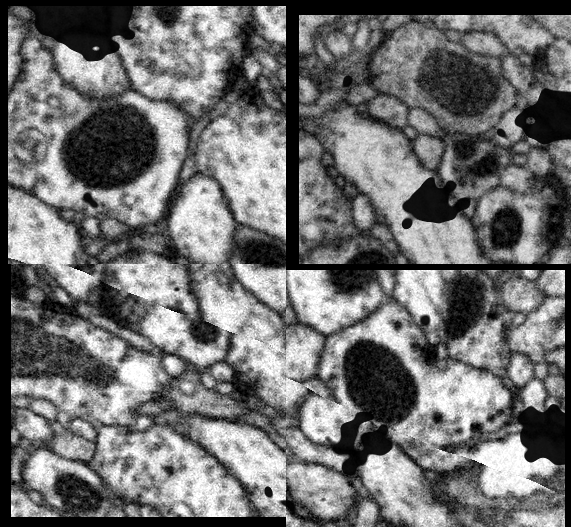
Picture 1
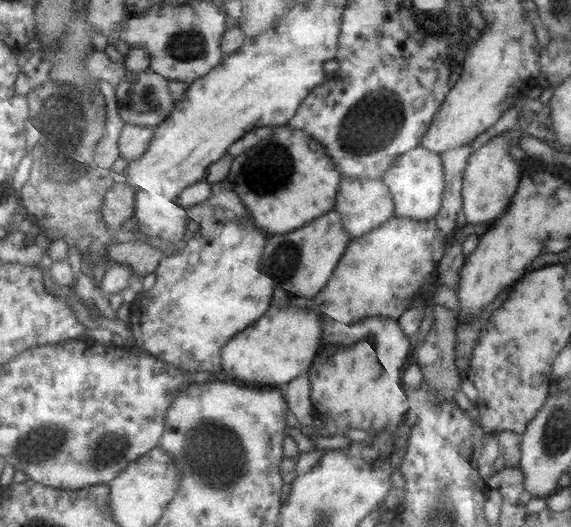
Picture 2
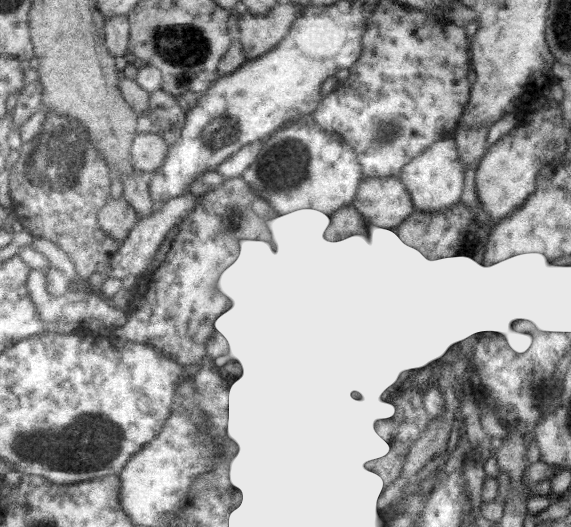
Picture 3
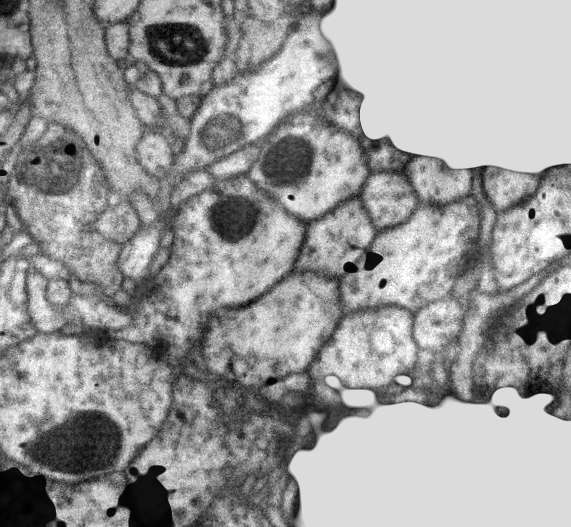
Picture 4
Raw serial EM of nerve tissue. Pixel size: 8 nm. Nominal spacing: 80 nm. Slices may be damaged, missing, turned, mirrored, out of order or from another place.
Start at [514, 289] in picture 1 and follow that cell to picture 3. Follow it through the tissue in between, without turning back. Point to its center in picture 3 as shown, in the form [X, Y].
[261, 33]

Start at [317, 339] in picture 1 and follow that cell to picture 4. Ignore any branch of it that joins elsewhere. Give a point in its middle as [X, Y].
[388, 198]

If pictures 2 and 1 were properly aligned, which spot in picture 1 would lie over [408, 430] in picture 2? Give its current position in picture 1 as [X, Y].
[133, 340]

